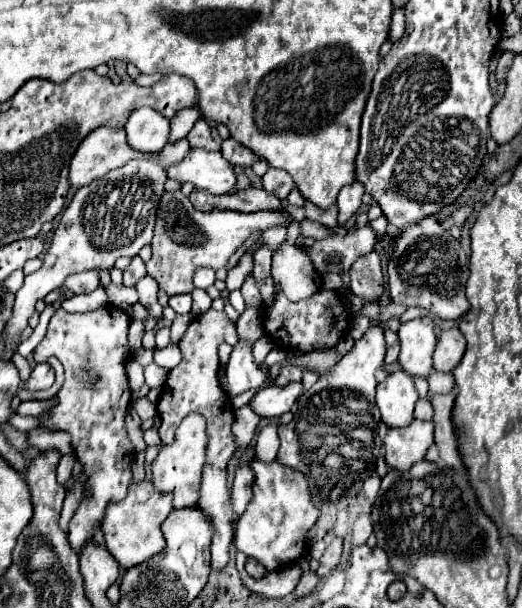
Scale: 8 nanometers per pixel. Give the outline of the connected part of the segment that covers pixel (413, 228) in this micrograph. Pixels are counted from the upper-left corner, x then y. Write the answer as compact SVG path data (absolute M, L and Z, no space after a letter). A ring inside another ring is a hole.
M432 217L410 225L394 243L388 277L392 301L406 307L424 307L432 315L446 321L462 319L468 313L470 303L466 301L466 281L468 281L468 259L460 243Z

